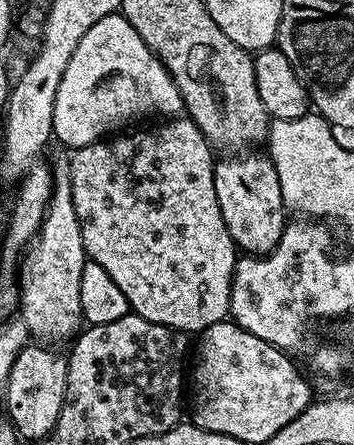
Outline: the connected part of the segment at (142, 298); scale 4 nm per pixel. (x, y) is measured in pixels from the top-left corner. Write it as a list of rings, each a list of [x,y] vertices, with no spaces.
[[[171,117],[160,123],[163,123],[160,127],[151,127],[148,131],[135,131],[132,135],[119,133],[114,137],[107,137],[100,142],[72,150],[69,162],[73,209],[77,209],[77,221],[81,221],[81,237],[85,241],[88,260],[101,265],[101,269],[105,269],[105,273],[113,277],[113,282],[120,287],[121,293],[125,293],[125,301],[129,301],[134,314],[140,315],[145,321],[172,327],[174,331],[202,333],[209,325],[217,325],[228,318],[231,309],[231,278],[235,272],[237,248],[233,237],[229,237],[229,229],[225,229],[225,217],[221,217],[221,205],[217,205],[215,188],[217,159],[216,156],[211,156],[213,154],[211,144],[201,133],[199,126],[189,117]]]

